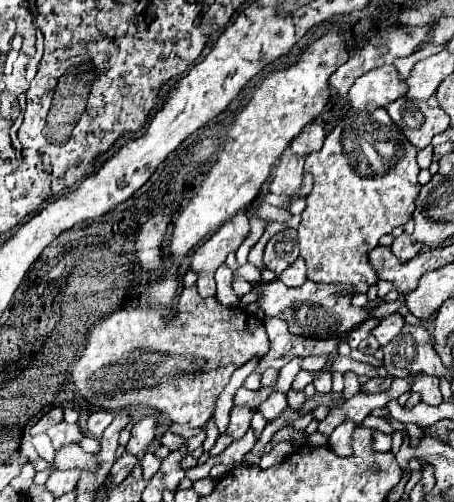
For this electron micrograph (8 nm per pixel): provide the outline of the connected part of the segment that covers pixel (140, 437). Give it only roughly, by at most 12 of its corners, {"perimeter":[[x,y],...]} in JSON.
{"perimeter":[[156,418],[134,424],[126,452],[142,454],[154,438]]}

